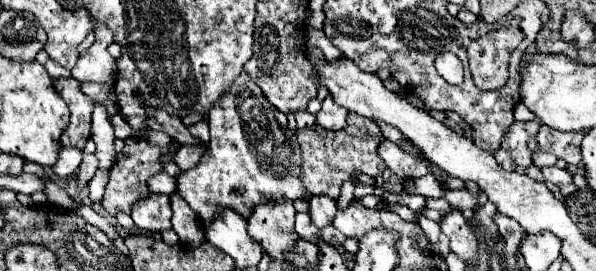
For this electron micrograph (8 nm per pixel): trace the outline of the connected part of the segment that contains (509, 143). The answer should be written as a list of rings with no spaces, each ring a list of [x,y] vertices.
[[[533,119],[533,121],[527,121],[527,123],[521,123],[521,121],[515,121],[509,131],[503,135],[503,141],[501,141],[501,149],[507,149],[513,157],[513,161],[521,167],[529,167],[533,161],[531,161],[531,153],[527,149],[527,139],[537,135],[539,131],[539,123]]]

